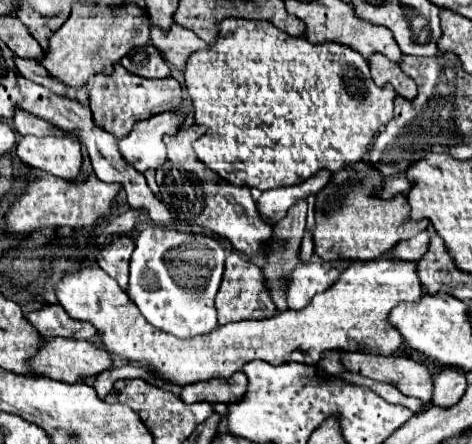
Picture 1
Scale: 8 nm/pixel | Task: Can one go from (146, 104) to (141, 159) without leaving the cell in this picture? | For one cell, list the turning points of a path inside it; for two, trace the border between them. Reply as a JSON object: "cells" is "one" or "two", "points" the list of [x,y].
{"cells":"two","points":[[117,138],[126,136],[132,130],[136,121],[146,120],[160,113],[170,112],[183,107]]}

